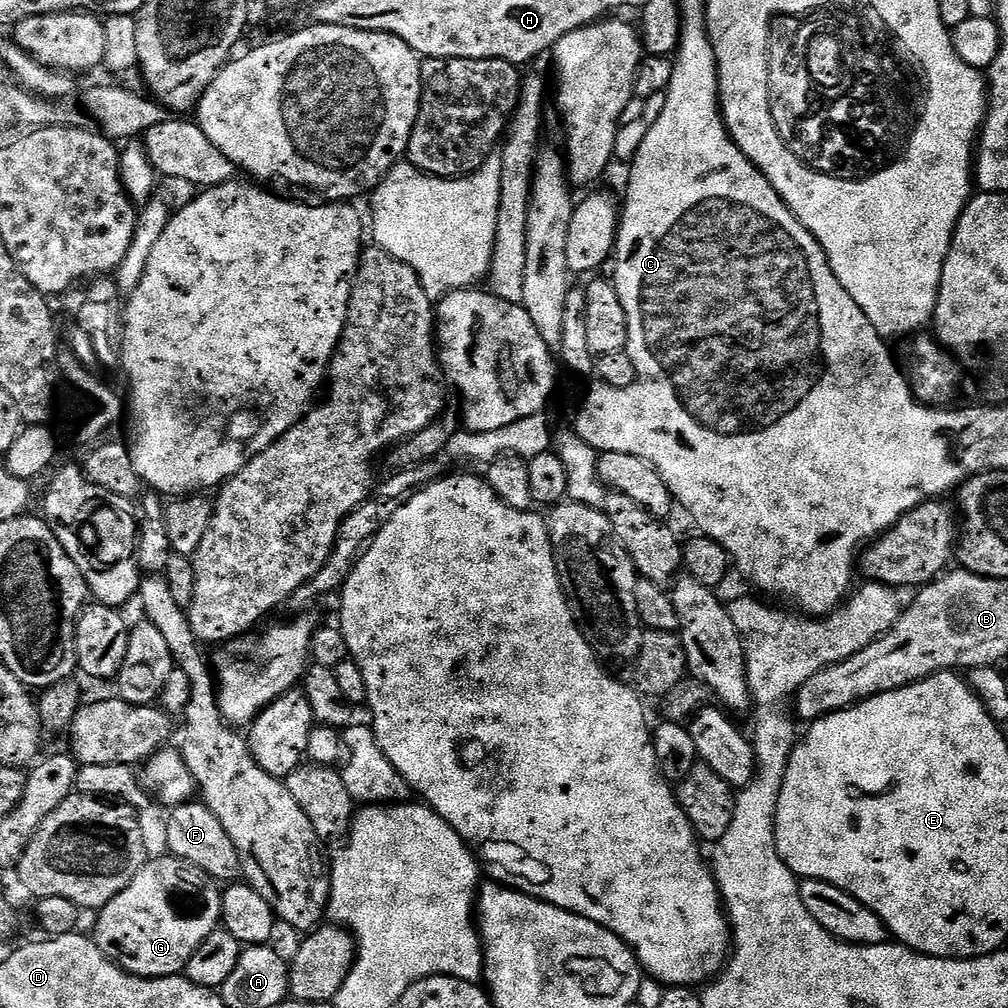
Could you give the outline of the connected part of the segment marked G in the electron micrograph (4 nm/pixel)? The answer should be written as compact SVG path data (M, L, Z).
M163 854L157 860L149 859L143 866L142 870L138 870L138 874L134 874L134 878L130 882L130 886L126 886L126 890L122 890L114 898L110 898L110 902L106 907L99 909L96 920L96 932L94 931L94 939L96 945L99 946L109 958L120 965L125 972L132 972L135 976L178 976L187 969L190 962L190 954L194 954L194 950L198 950L198 946L202 946L202 942L212 932L216 931L221 923L221 912L223 910L223 898L221 896L222 888L217 881L213 880L210 874L206 874L198 866L194 866L185 860L179 860L178 857L171 854Z

